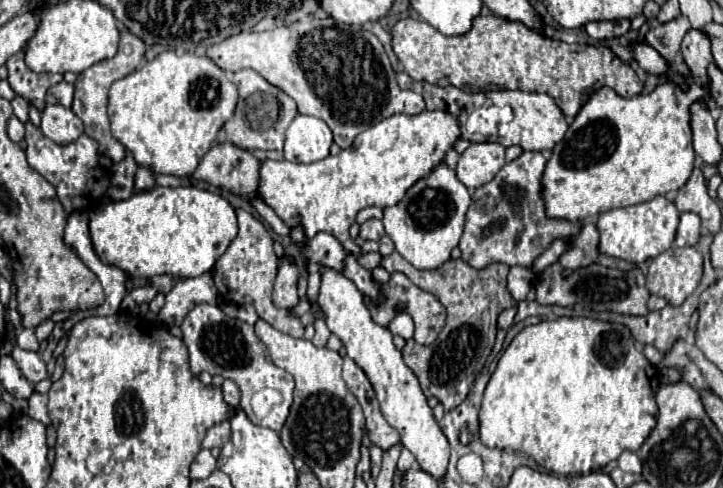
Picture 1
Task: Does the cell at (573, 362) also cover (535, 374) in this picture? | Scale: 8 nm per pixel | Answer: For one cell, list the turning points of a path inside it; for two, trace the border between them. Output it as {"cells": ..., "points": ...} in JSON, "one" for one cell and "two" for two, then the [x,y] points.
{"cells":"one","points":[[553,365]]}

